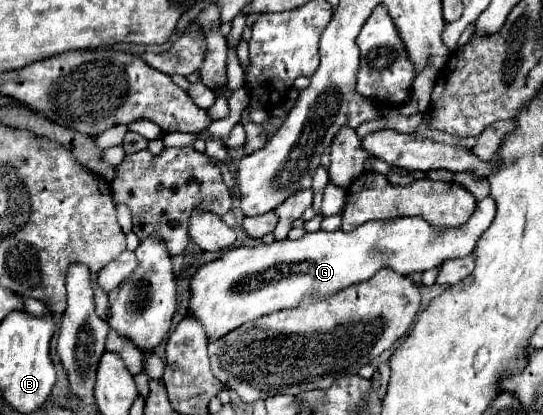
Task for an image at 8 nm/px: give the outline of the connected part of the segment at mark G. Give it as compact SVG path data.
M485 197L477 203L475 213L463 227L447 227L447 229L435 229L431 223L419 217L399 217L399 219L385 219L385 221L367 221L359 225L357 229L345 233L345 231L315 231L305 233L299 241L283 239L273 241L269 245L261 243L257 247L235 247L227 249L219 259L201 265L193 277L191 277L191 311L195 317L203 323L209 337L223 337L225 333L237 329L239 325L259 319L263 315L299 307L299 303L305 297L311 299L323 299L327 295L333 295L347 285L361 283L371 279L381 267L391 267L399 275L413 275L423 273L429 269L439 267L445 259L457 259L465 257L473 251L477 239L489 229L491 221L495 217L495 201L491 197Z

